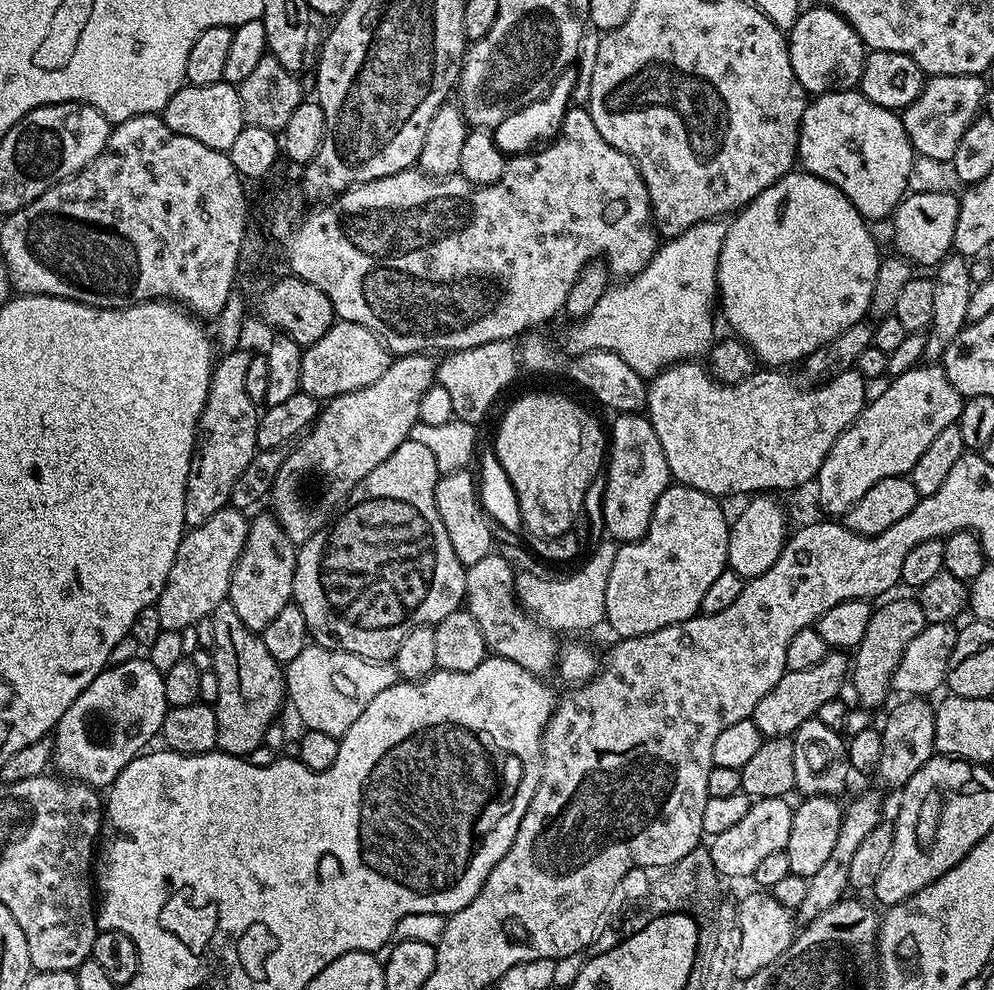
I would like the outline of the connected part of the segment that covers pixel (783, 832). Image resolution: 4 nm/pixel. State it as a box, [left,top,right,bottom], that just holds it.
[709,798,793,878]

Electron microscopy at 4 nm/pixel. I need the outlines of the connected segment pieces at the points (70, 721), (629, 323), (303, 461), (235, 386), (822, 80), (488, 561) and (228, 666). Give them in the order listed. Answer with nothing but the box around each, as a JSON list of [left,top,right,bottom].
[[51,658,168,789],[567,219,727,378],[270,352,437,545],[184,351,258,528],[786,7,866,93],[466,550,558,677],[211,602,285,757]]

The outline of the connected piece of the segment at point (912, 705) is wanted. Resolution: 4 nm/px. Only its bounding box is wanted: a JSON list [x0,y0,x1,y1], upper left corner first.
[874,698,936,789]

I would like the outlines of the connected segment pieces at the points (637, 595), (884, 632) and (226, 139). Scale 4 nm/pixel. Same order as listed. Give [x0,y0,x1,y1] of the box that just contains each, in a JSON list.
[[604,482,730,637],[850,598,927,710],[162,82,245,153]]

